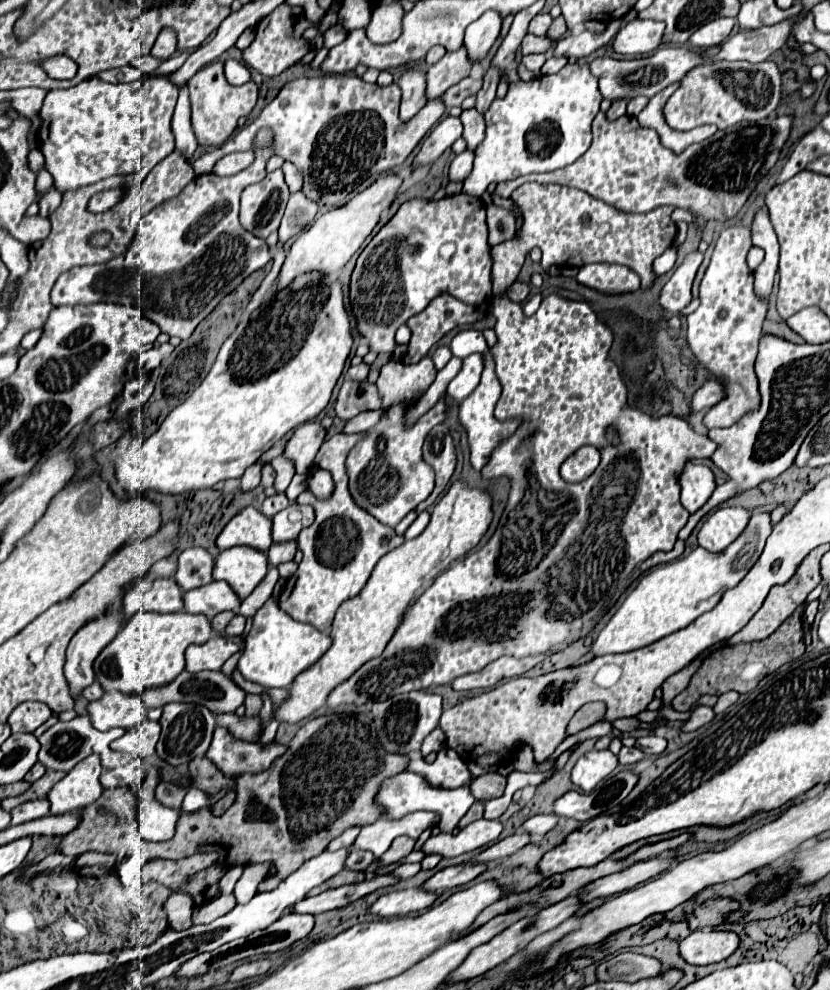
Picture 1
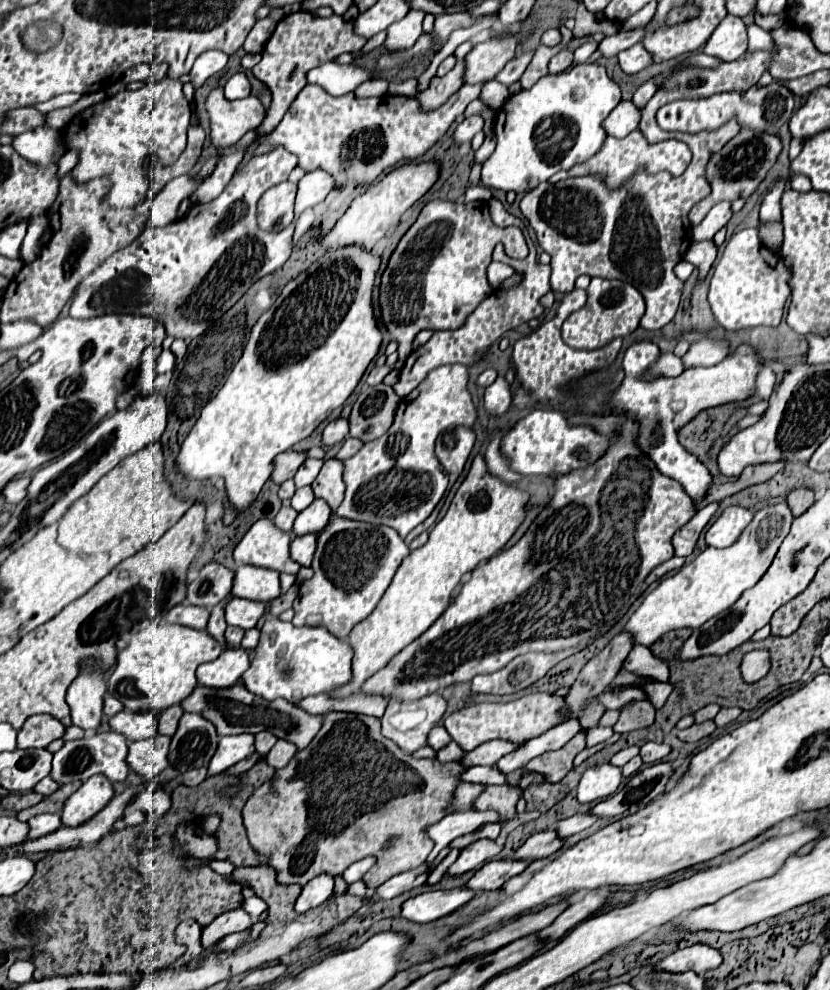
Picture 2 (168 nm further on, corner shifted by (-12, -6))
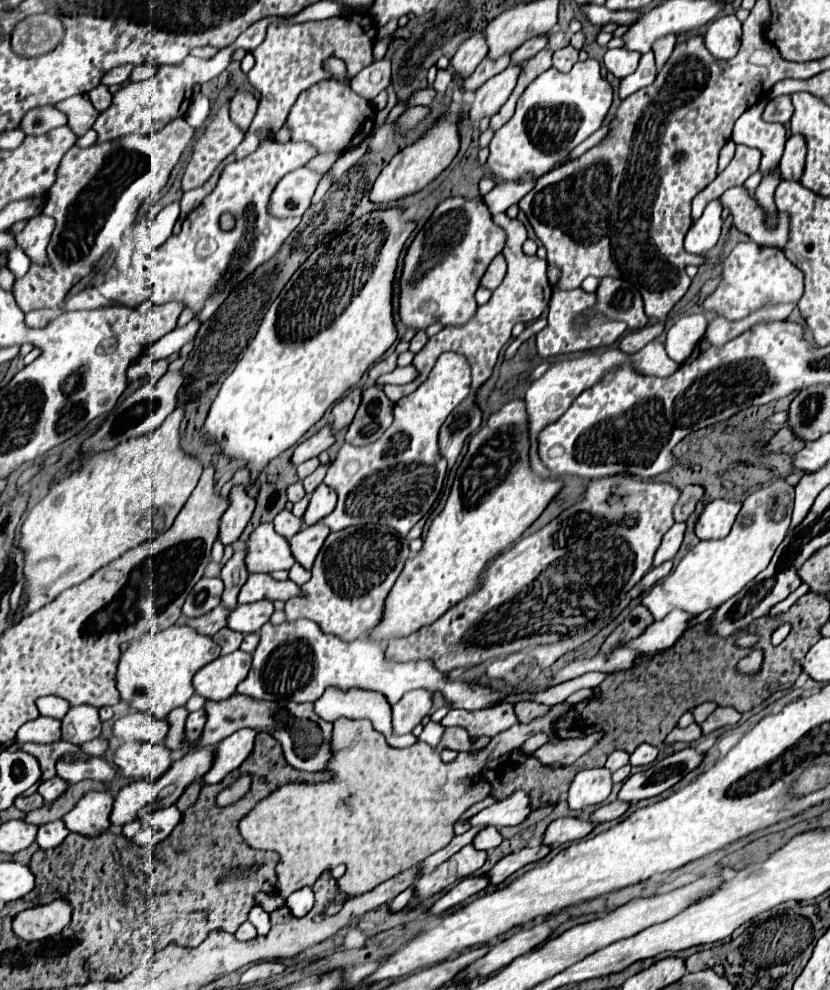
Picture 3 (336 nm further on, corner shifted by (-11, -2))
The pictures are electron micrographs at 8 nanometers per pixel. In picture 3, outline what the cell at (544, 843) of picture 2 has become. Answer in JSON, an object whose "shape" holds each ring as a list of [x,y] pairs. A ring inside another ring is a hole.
{"shape":[[[567,817],[567,819],[555,819],[551,821],[551,825],[547,827],[543,841],[549,847],[557,847],[557,845],[565,845],[577,839],[583,839],[585,835],[589,835],[593,831],[593,823],[589,821],[581,821],[575,817]]]}

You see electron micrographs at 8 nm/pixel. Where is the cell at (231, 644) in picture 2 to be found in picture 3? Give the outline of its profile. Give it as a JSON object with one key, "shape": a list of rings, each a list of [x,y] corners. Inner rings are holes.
{"shape":[[[223,627],[223,629],[219,629],[219,631],[213,635],[213,641],[219,643],[221,649],[223,649],[223,653],[227,655],[227,653],[233,653],[233,651],[239,649],[239,645],[241,645],[241,641],[243,641],[243,635],[237,633],[237,631],[231,631],[231,629],[227,629],[227,627]]]}

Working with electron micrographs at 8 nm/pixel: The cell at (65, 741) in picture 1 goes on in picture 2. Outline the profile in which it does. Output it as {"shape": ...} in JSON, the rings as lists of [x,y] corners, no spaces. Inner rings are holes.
{"shape":[[[94,733],[92,737],[84,737],[78,741],[66,741],[60,751],[56,751],[52,759],[52,771],[50,777],[58,781],[60,785],[72,783],[72,781],[86,781],[92,775],[104,775],[112,783],[124,781],[128,775],[128,763],[126,763],[126,739],[120,733]]]}

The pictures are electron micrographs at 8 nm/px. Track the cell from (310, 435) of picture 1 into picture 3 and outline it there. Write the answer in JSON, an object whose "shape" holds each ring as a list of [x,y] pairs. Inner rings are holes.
{"shape":[[[353,389],[347,397],[343,397],[331,411],[333,415],[333,421],[331,421],[331,429],[337,433],[345,427],[349,427],[349,423],[353,421],[355,417],[355,411],[359,407],[359,401],[361,401],[361,389]]]}

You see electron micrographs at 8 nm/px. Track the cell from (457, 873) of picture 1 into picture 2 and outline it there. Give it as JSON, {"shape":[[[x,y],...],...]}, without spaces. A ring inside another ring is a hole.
{"shape":[[[502,859],[502,861],[490,861],[482,869],[474,873],[474,877],[468,881],[466,887],[472,891],[494,891],[500,889],[510,877],[520,875],[530,861],[520,861],[520,859]]]}

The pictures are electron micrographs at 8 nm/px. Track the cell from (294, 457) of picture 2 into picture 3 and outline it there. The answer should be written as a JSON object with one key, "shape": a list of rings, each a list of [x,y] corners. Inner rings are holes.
{"shape":[[[323,427],[321,431],[317,431],[313,437],[309,437],[307,441],[303,441],[301,445],[297,445],[293,457],[291,457],[291,463],[297,467],[305,461],[309,461],[311,457],[317,457],[321,451],[325,451],[331,443],[335,441],[333,437],[333,431],[331,427]]]}

